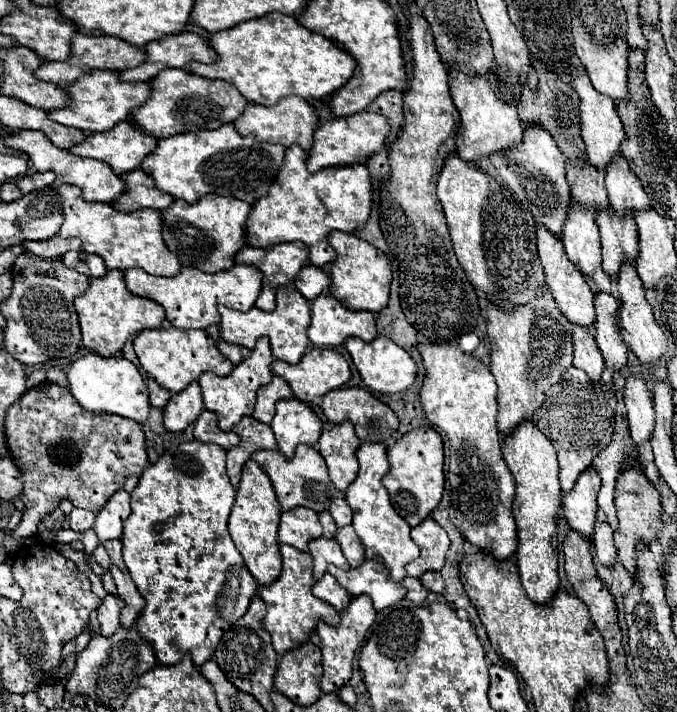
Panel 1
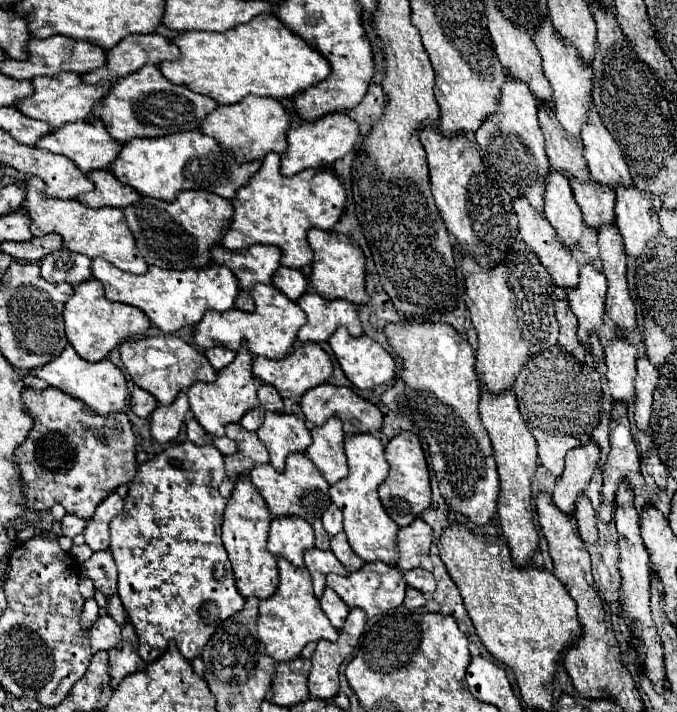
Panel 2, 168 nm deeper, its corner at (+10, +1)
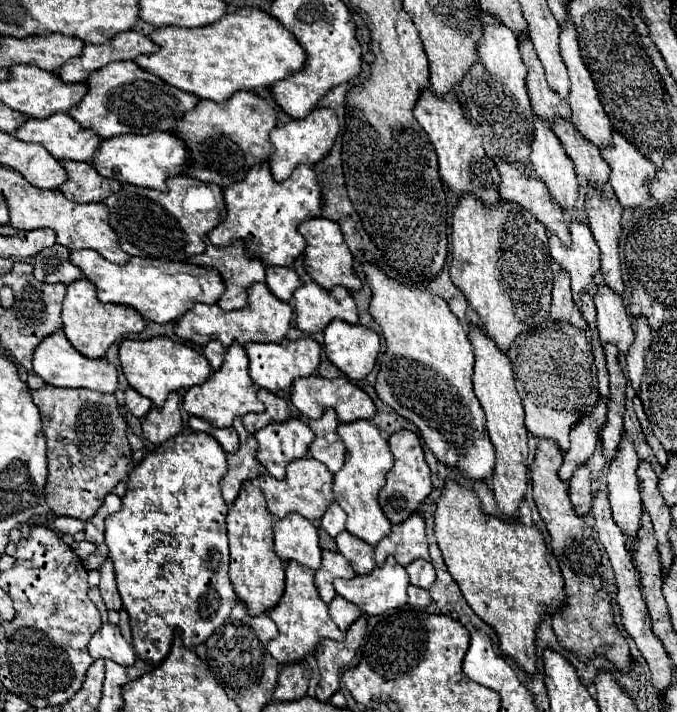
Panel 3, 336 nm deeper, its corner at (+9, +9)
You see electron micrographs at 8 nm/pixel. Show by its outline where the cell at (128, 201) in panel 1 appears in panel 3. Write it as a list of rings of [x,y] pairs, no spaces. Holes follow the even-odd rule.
[[[63,162],[69,180],[59,190],[73,202],[103,202],[121,188],[119,182],[99,176],[89,162]]]

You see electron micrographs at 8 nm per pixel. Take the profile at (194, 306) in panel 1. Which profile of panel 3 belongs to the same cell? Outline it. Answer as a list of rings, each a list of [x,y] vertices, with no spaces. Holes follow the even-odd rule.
[[[73,250],[71,262],[75,262],[85,278],[97,286],[97,296],[101,302],[127,304],[135,308],[143,318],[159,324],[177,322],[187,310],[191,310],[199,302],[215,304],[225,292],[223,278],[219,270],[213,270],[213,266],[171,262],[169,266],[161,268],[151,258],[131,258],[127,264],[119,266],[105,260],[95,250]]]

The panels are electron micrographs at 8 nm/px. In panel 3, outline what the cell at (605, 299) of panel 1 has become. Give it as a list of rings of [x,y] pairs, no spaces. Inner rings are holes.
[[[581,222],[571,224],[571,246],[563,246],[555,234],[549,234],[549,250],[553,260],[569,274],[573,300],[579,306],[581,294],[593,288],[595,274],[601,270],[601,252],[589,226]]]

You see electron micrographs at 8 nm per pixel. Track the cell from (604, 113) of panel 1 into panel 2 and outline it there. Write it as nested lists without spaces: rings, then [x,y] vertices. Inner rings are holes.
[[[542,18],[540,24],[536,26],[534,42],[538,42],[536,46],[542,54],[544,74],[554,92],[552,94],[554,96],[554,114],[568,134],[578,136],[582,124],[586,124],[588,104],[592,100],[592,70],[590,70],[590,66],[586,66],[582,62],[582,58],[578,58],[578,52],[574,50],[574,46],[570,46],[566,40],[560,38],[560,34],[554,30],[552,22],[546,18]]]

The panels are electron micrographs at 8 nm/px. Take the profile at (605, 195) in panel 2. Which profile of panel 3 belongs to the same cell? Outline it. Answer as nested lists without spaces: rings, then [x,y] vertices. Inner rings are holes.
[[[553,126],[553,132],[563,144],[563,150],[575,164],[575,174],[587,182],[587,186],[605,186],[611,176],[609,164],[601,158],[601,152],[597,146],[591,146],[591,142],[579,138],[577,130],[573,126]]]

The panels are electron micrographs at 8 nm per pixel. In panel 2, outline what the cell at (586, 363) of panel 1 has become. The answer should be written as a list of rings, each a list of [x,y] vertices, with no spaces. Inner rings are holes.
[[[556,300],[556,320],[558,320],[558,326],[560,326],[560,336],[558,336],[560,346],[564,346],[566,352],[574,354],[580,362],[584,362],[586,350],[576,336],[576,326],[578,324],[576,324],[574,312],[570,310],[566,300]]]

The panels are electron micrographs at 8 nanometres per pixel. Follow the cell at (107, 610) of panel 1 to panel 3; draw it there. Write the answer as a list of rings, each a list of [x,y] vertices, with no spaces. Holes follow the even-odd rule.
[[[103,624],[95,636],[89,640],[89,646],[87,646],[89,654],[93,660],[97,658],[109,658],[109,660],[115,660],[123,666],[131,666],[135,662],[135,650],[129,642],[125,642],[125,638],[121,636],[119,632],[119,626],[115,624]]]

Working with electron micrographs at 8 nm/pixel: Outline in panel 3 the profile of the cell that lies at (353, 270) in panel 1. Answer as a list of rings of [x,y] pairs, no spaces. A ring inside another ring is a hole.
[[[311,218],[305,220],[303,224],[299,224],[299,232],[303,234],[303,238],[307,240],[307,248],[305,248],[305,268],[307,274],[323,288],[335,288],[335,286],[343,286],[351,292],[357,292],[361,288],[361,280],[357,278],[355,270],[353,270],[353,254],[349,250],[349,246],[345,244],[345,238],[341,234],[341,228],[337,222],[327,220],[327,218]]]

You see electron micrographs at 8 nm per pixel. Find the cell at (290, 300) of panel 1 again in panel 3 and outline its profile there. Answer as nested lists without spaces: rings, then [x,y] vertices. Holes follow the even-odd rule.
[[[255,284],[249,286],[249,306],[241,310],[231,310],[225,312],[219,308],[219,304],[195,304],[179,322],[177,322],[177,336],[183,340],[191,340],[199,346],[205,346],[211,340],[221,340],[225,348],[231,346],[233,340],[239,344],[247,342],[281,342],[287,336],[287,330],[291,326],[293,318],[293,308],[291,304],[279,300],[265,284]]]

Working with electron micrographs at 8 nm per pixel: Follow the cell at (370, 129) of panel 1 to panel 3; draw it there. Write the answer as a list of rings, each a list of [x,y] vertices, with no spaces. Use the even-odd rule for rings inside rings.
[[[317,106],[307,118],[291,120],[283,126],[273,128],[271,130],[271,144],[275,146],[275,152],[269,158],[273,178],[275,180],[285,180],[295,170],[297,164],[307,164],[307,166],[317,164],[321,158],[325,158],[329,154],[337,136],[339,136],[337,114],[335,114],[335,110],[323,108],[323,106]]]

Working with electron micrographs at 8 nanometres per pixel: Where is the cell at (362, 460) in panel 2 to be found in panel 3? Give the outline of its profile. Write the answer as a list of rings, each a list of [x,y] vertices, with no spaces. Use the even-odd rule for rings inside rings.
[[[371,420],[341,424],[337,432],[341,440],[345,442],[347,456],[345,456],[345,466],[335,474],[333,494],[339,506],[347,512],[347,532],[375,546],[381,538],[385,538],[391,532],[391,526],[393,526],[377,502],[377,494],[383,488],[385,474],[393,466],[393,454],[389,450],[387,440],[381,436],[379,428]]]

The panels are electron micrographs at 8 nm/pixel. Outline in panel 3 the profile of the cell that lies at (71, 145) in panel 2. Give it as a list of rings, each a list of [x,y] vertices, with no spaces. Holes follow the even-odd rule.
[[[53,114],[51,118],[29,118],[15,136],[23,142],[43,144],[57,160],[85,160],[91,162],[103,138],[93,130],[83,128],[67,114]]]

